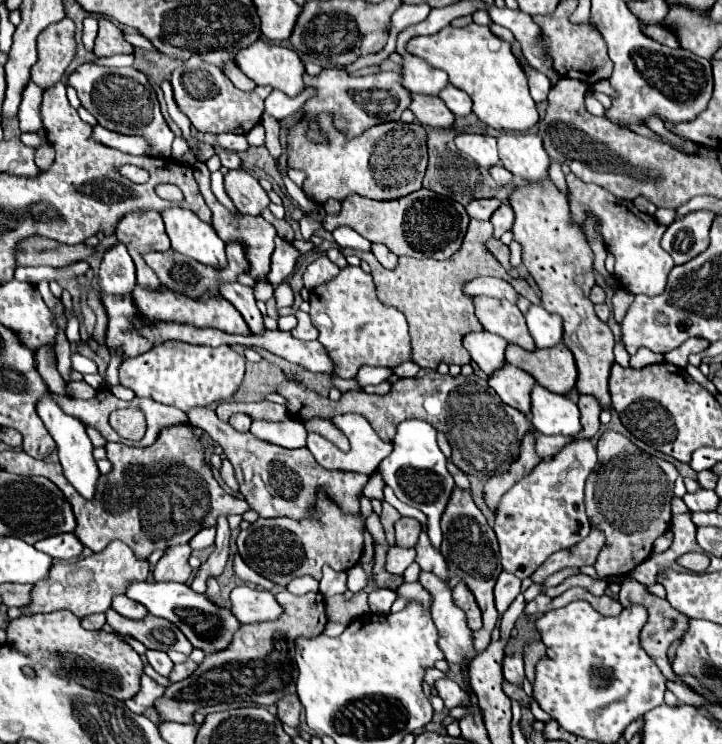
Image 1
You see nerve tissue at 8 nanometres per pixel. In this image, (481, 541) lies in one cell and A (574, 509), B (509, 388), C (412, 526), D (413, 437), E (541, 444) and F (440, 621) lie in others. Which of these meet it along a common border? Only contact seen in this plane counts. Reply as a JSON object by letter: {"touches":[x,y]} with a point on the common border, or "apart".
{"A":{"touches":[498,548]},"B":"apart","C":"apart","D":{"touches":[441,517]},"E":"apart","F":{"touches":[473,642]}}

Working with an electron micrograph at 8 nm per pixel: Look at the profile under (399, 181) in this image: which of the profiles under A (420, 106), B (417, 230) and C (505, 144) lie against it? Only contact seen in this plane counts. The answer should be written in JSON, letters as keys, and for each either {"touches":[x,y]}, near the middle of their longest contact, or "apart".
{"A":{"touches":[420,123]},"B":{"touches":[379,199]},"C":"apart"}

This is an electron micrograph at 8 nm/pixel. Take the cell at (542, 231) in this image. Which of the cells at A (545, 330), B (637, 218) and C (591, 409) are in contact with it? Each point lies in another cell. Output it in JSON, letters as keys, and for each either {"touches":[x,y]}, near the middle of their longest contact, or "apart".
{"A":{"touches":[558,315]},"B":{"touches":[570,212]},"C":{"touches":[594,397]}}

